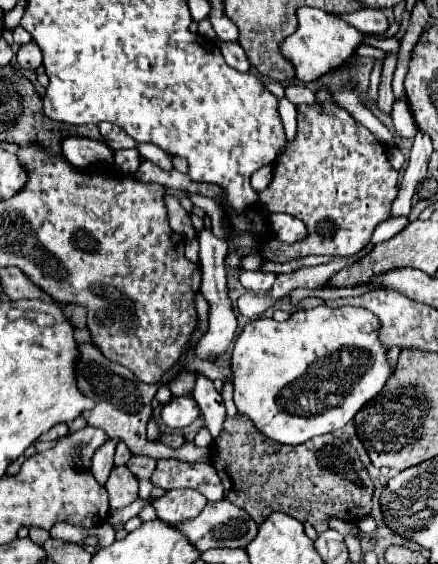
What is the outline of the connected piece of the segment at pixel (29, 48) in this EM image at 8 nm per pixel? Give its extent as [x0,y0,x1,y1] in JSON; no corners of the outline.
[17,43,43,71]

